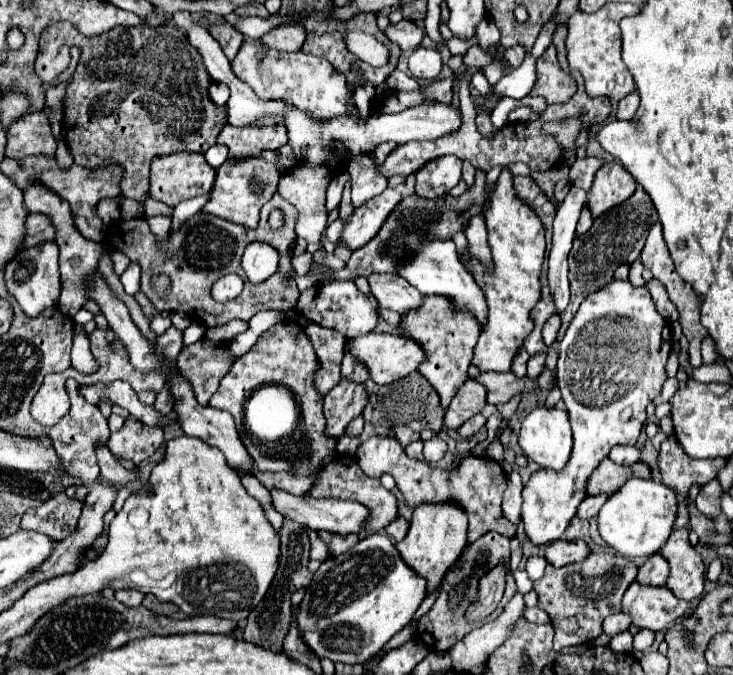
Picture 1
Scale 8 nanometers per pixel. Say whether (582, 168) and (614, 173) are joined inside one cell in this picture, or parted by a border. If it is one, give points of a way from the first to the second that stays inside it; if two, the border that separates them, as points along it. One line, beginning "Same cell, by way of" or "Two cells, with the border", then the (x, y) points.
Two cells, with the border (588, 192), (591, 190), (591, 187), (593, 186), (593, 181), (595, 180), (595, 175), (597, 174), (597, 171), (603, 166), (604, 159)

